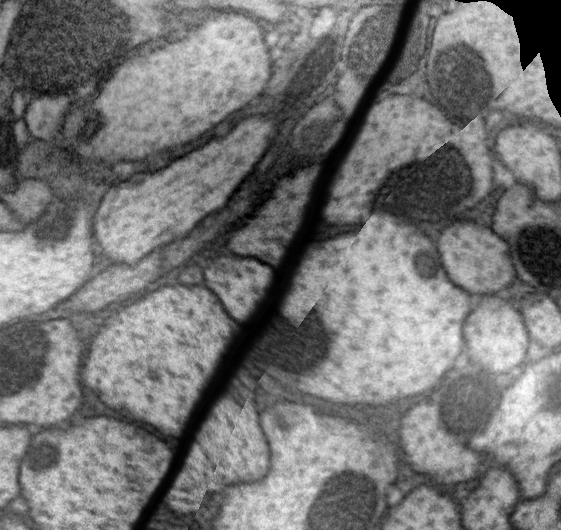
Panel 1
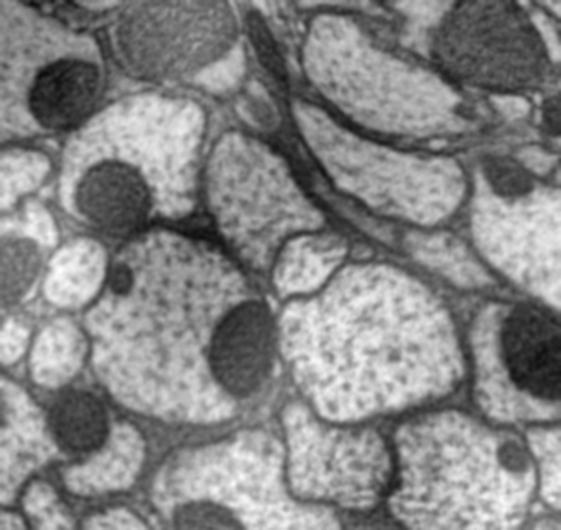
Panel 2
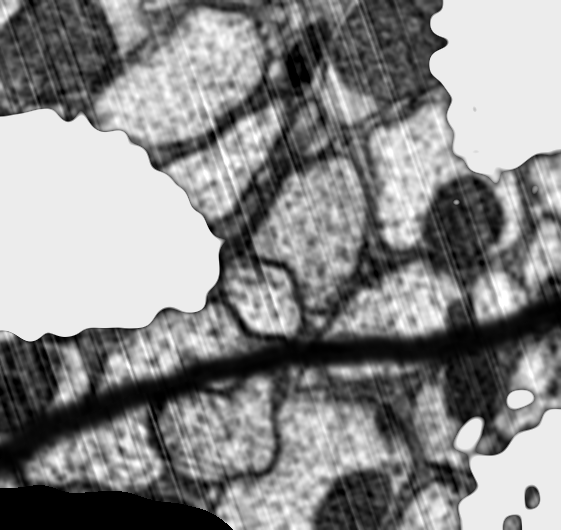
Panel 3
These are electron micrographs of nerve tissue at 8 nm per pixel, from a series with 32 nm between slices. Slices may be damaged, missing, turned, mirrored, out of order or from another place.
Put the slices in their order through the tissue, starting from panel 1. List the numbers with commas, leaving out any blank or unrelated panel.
1, 2, 3

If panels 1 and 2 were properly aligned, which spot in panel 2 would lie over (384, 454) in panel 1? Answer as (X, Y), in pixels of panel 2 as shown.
(165, 481)

